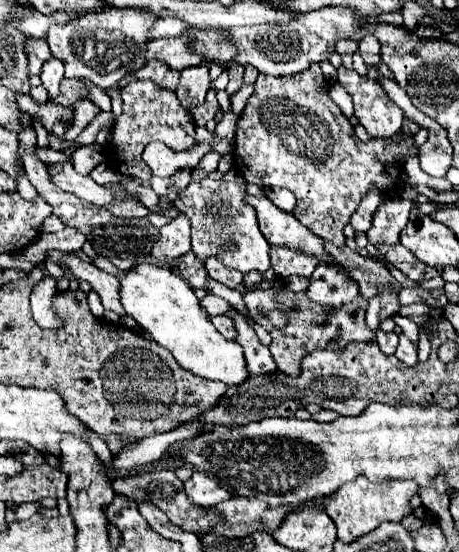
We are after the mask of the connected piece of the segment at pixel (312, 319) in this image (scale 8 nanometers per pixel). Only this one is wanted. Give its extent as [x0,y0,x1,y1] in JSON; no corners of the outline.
[243,289,375,375]

